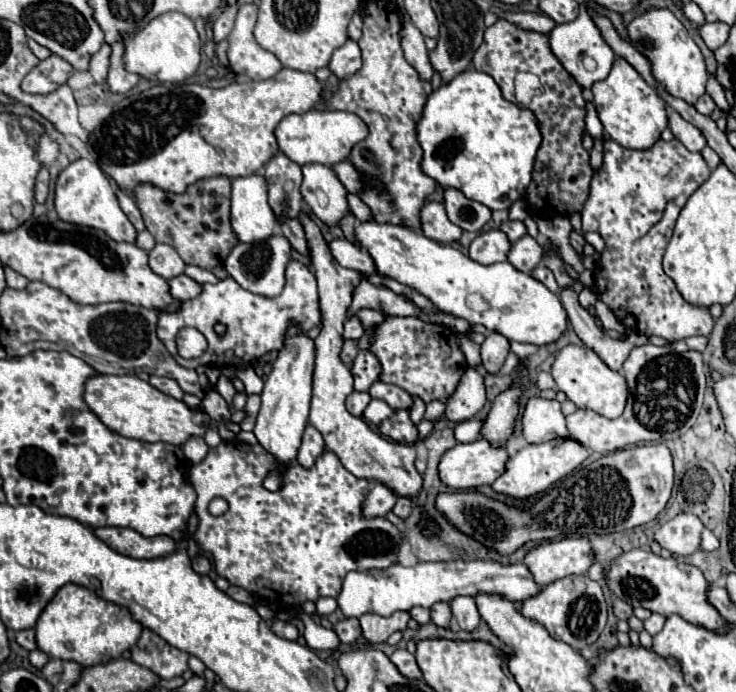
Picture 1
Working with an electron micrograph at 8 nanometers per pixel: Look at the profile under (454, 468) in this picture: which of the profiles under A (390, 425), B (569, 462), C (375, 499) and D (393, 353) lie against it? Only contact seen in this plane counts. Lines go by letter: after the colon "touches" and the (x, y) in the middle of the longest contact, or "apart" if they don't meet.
A: apart
B: touches (501, 473)
C: apart
D: apart

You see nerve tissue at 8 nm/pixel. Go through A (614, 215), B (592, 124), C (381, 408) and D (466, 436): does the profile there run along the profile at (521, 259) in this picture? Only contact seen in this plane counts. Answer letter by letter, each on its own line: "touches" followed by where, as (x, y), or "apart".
A: apart
B: apart
C: apart
D: apart

